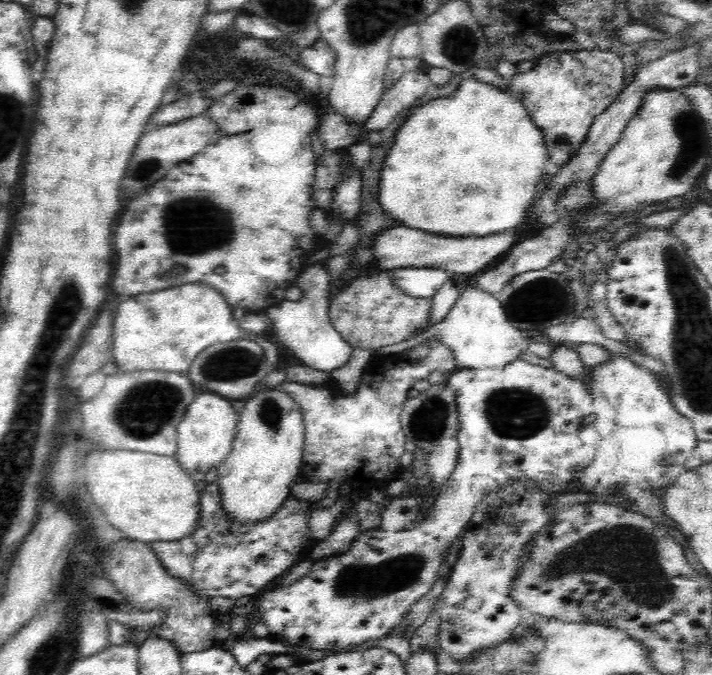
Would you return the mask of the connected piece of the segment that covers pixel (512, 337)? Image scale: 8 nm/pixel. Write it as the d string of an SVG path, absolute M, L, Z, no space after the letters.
M472 282L458 284L462 288L460 300L454 304L454 308L446 314L446 318L432 328L426 328L422 334L412 336L406 342L392 344L388 346L386 352L390 354L402 354L408 348L414 348L418 344L428 344L428 342L440 342L450 348L454 354L454 360L462 368L504 368L506 364L518 360L518 356L528 350L528 336L526 332L518 330L506 316L504 304L500 304L496 294L488 294L472 286Z

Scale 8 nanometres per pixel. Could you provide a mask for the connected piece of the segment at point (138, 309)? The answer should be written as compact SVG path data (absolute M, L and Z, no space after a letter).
M184 284L180 288L158 290L126 298L114 318L112 332L112 362L120 372L162 370L188 374L194 358L212 344L228 344L250 336L240 322L232 318L234 308L226 298L208 284Z

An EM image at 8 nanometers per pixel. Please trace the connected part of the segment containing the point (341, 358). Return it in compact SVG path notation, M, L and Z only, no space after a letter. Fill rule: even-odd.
M320 262L320 264L312 264L304 268L302 274L296 278L296 286L302 290L302 298L298 302L284 300L278 306L264 310L262 314L272 320L278 346L282 348L286 346L288 352L296 354L296 358L300 358L310 368L334 372L336 368L342 368L344 364L348 364L354 346L348 344L330 324L328 310L330 310L334 294L332 294L332 280L326 266Z

